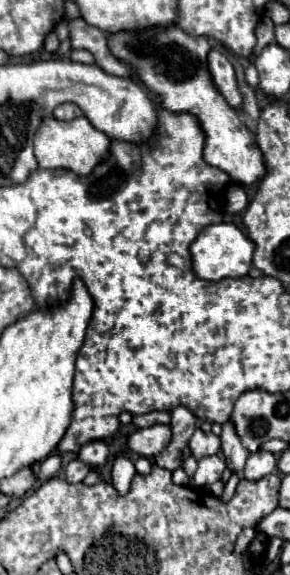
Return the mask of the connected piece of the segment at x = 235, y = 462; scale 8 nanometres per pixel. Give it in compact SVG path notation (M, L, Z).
M230 421L222 425L222 435L220 435L220 439L222 439L222 451L224 451L224 457L226 457L228 469L232 469L232 473L242 475L246 457L248 457L250 453L242 447L242 443L240 443L240 439L238 439L238 435L236 435L236 431L234 431L234 427L232 427Z

